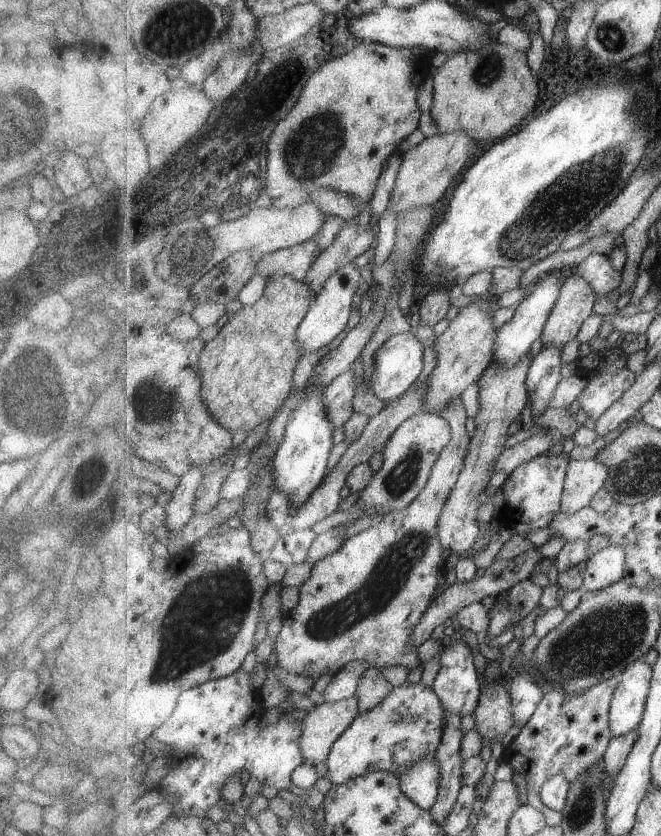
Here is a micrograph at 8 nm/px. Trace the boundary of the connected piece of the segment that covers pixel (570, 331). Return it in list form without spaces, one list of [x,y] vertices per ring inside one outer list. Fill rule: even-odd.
[[[574,272],[564,282],[561,296],[547,320],[541,338],[543,347],[558,346],[561,349],[567,342],[577,339],[583,323],[593,314],[597,298],[591,283]]]

